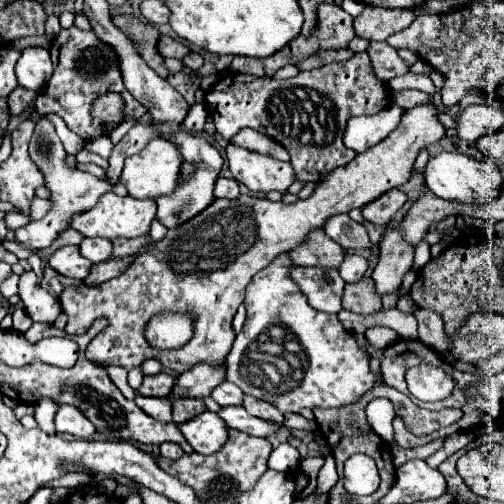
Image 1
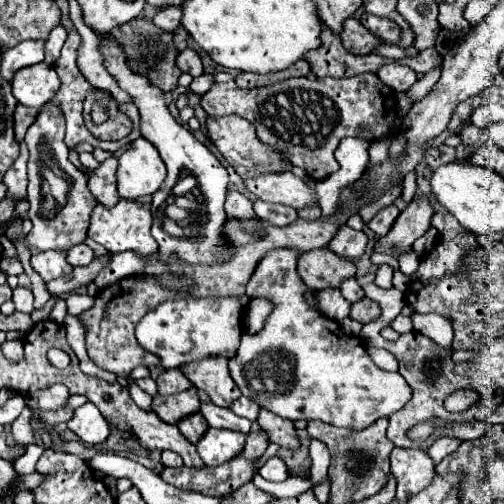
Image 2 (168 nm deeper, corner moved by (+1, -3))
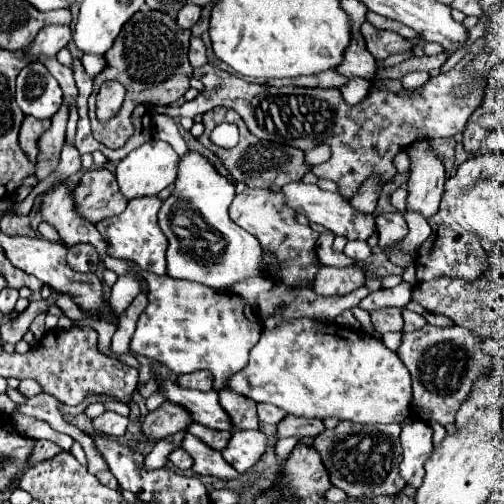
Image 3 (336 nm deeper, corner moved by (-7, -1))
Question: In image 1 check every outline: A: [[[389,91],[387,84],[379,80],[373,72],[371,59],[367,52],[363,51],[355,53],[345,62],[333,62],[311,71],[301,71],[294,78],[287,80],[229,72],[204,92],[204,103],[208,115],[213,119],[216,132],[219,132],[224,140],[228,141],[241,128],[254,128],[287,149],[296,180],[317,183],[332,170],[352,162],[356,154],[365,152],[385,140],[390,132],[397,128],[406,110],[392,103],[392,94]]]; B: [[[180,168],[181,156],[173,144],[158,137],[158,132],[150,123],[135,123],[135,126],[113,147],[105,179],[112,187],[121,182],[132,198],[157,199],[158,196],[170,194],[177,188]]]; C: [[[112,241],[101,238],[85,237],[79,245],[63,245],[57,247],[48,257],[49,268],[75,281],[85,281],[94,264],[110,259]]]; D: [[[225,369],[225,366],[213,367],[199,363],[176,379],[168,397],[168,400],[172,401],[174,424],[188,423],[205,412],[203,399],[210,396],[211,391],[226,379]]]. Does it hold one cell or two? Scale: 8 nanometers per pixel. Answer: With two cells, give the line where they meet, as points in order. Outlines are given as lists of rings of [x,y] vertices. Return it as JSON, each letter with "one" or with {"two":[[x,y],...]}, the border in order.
{"A":{"two":[[391,102],[375,114],[358,114],[347,121],[341,140],[356,153]]},"B":{"two":[[157,137],[151,139],[139,151],[129,155],[124,160],[119,181]]},"C":{"two":[[78,245],[77,250],[93,264]]},"D":{"two":[[202,400],[197,398],[178,398],[172,401]]}}

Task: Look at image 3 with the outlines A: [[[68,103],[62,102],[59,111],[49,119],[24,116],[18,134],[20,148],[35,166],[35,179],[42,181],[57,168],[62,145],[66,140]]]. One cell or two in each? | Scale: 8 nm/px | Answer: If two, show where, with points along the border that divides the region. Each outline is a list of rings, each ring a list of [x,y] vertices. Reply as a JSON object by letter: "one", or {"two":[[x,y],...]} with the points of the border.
{"A":{"two":[[50,120],[49,125],[38,139],[38,156],[35,166]]}}

